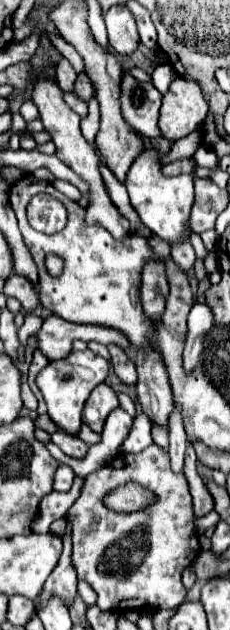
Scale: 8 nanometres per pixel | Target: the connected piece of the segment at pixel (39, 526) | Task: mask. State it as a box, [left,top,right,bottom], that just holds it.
[31,477,83,533]

